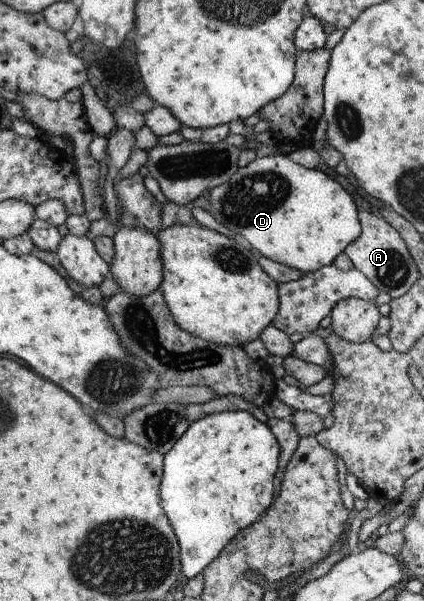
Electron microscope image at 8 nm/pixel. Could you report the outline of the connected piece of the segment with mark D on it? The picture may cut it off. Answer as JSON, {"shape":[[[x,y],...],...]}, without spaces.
{"shape":[[[288,155],[256,158],[247,167],[234,168],[233,175],[226,183],[217,185],[207,194],[211,206],[208,213],[217,223],[245,238],[265,258],[303,273],[315,272],[334,264],[335,259],[361,237],[359,211],[351,195],[323,171],[306,169],[292,161]]]}

